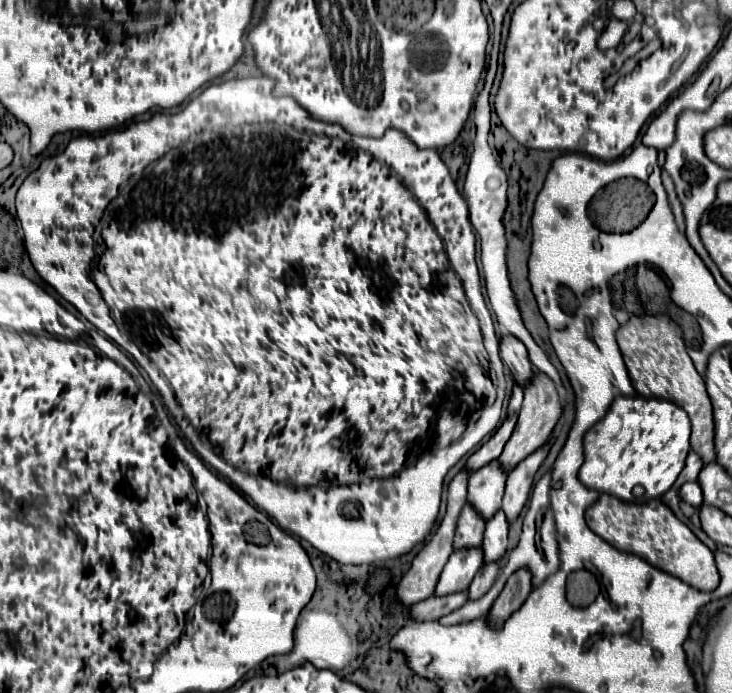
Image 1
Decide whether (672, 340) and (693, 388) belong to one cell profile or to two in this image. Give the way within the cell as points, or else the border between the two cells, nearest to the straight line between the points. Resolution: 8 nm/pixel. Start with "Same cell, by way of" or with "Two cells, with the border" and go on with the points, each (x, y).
Same cell, by way of (681, 350)

